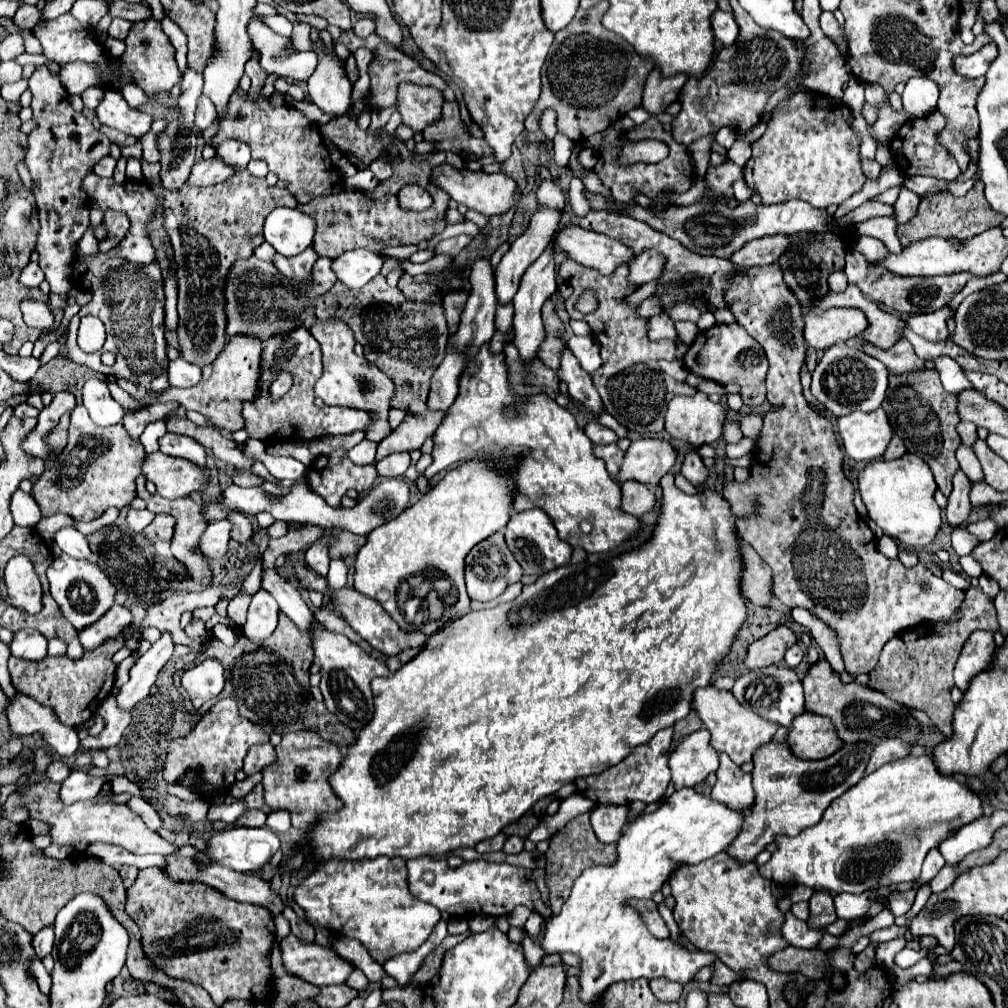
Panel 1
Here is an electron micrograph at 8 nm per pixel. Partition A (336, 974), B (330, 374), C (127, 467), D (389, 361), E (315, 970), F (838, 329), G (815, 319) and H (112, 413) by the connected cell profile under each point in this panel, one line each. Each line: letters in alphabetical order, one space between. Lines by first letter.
A E
B
C
D
F G
H

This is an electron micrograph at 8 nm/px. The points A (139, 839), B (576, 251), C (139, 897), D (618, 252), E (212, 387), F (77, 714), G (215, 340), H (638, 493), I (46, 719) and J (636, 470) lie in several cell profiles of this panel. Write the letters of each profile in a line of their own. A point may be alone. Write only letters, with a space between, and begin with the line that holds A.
A
B D
C
E
F
G
H
I
J

